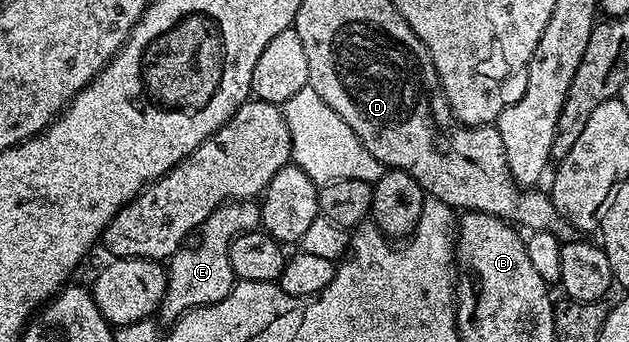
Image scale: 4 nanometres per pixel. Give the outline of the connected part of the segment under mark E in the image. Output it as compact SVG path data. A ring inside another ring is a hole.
M230 201L221 204L220 207L207 217L199 228L196 236L197 244L182 246L167 260L167 289L165 299L159 308L160 318L166 321L181 318L187 311L193 311L196 307L206 307L212 303L223 301L233 291L235 276L229 260L229 247L233 239L252 231L261 222L261 209L253 201Z

